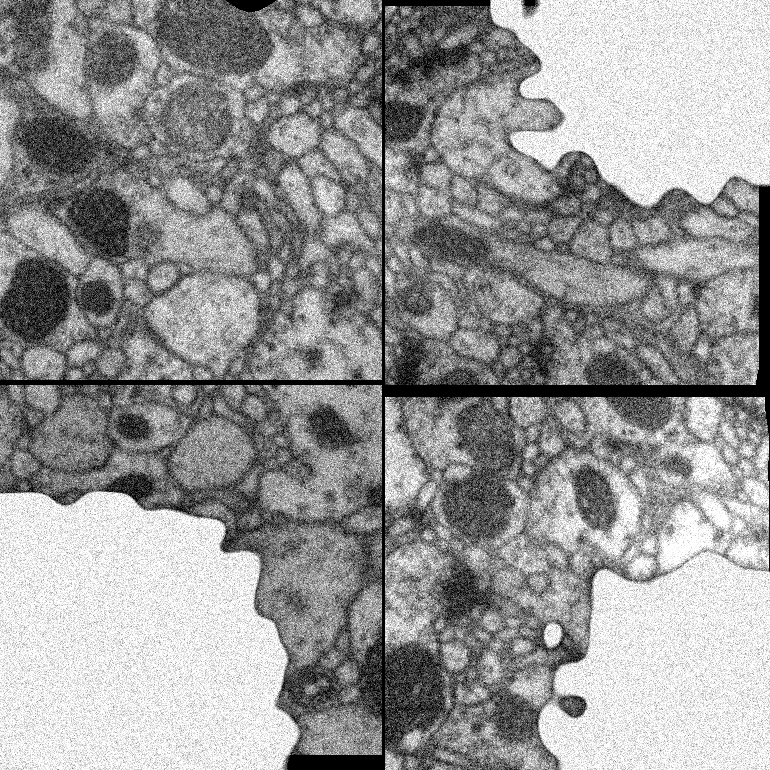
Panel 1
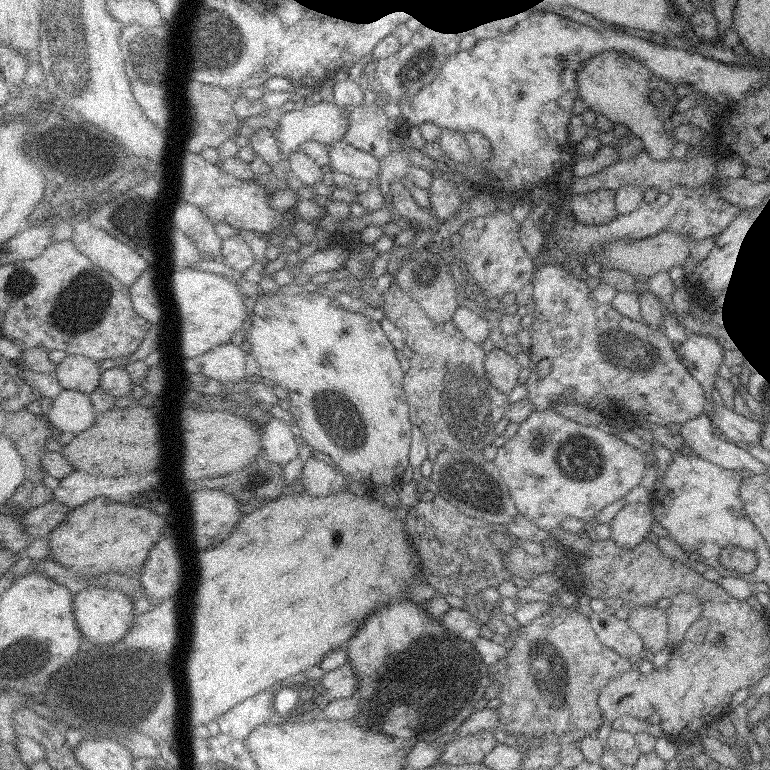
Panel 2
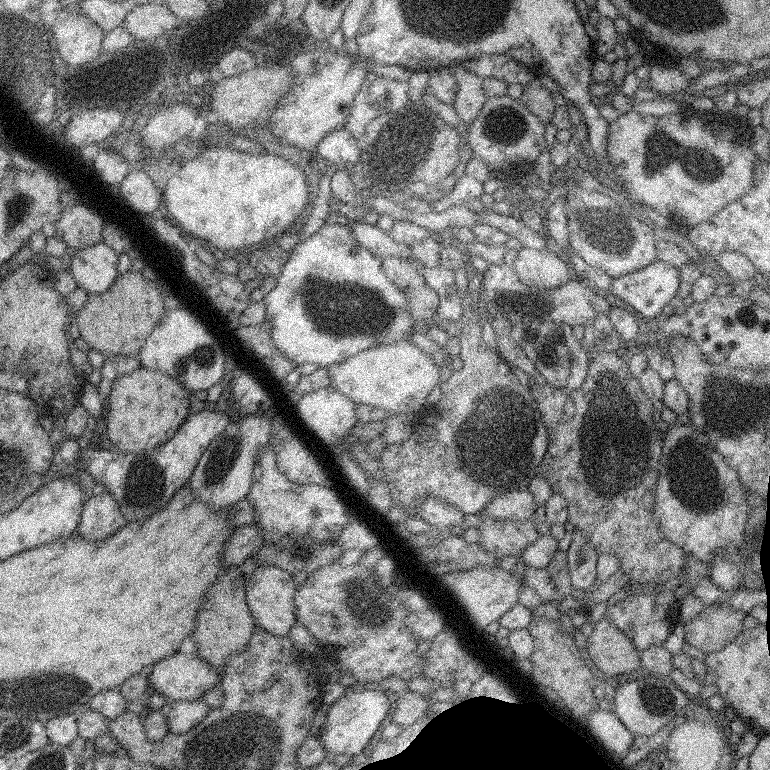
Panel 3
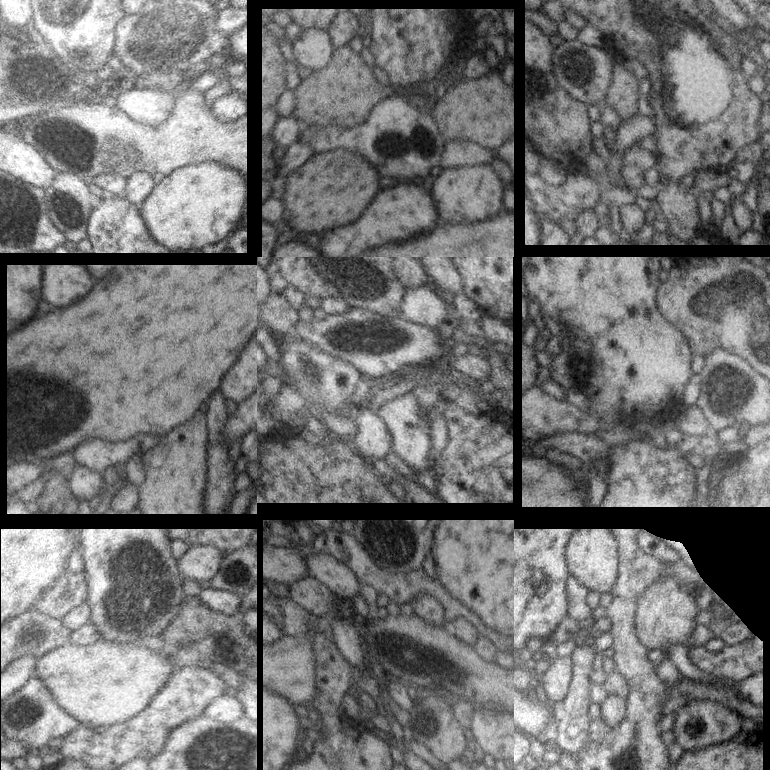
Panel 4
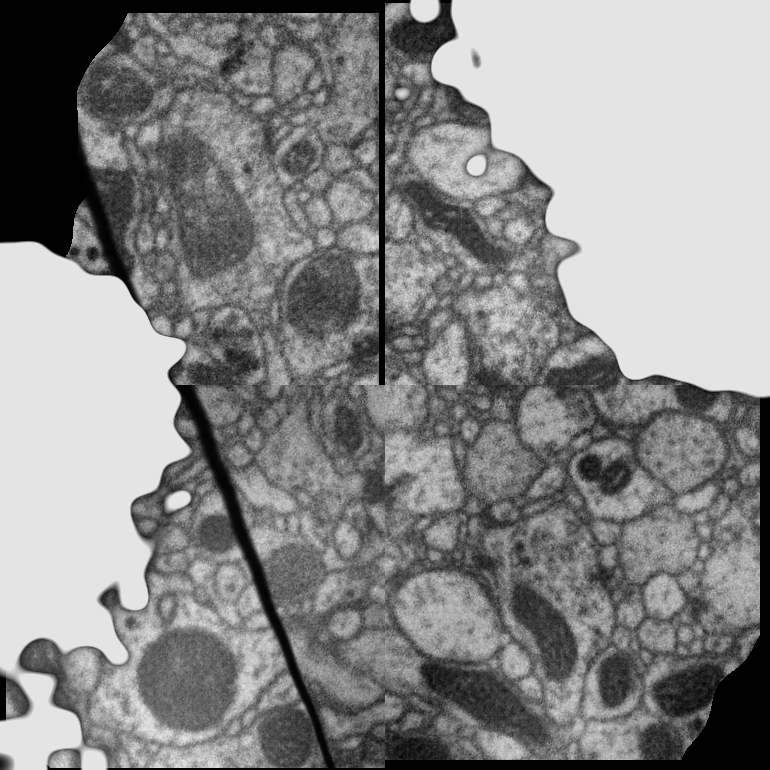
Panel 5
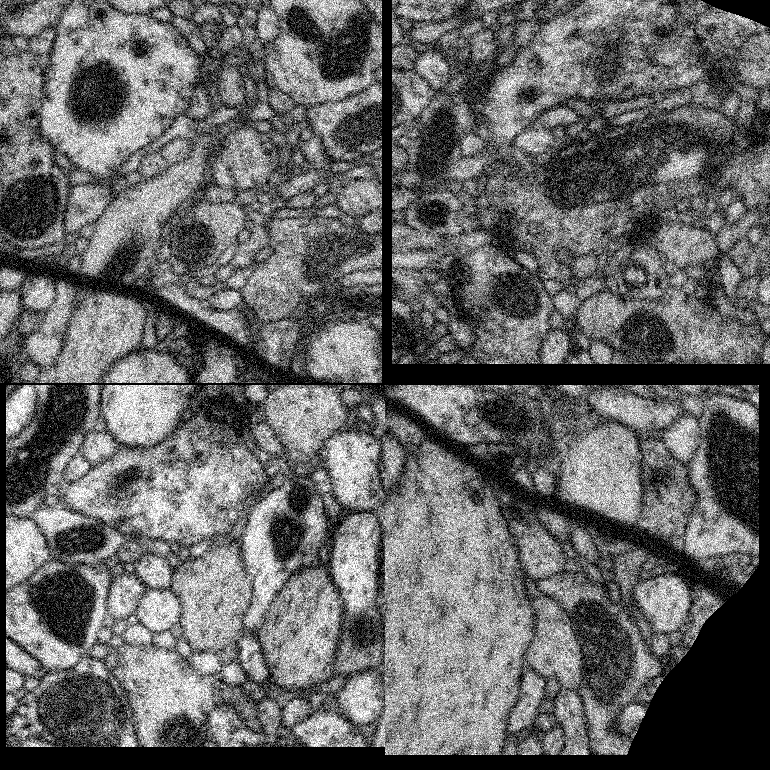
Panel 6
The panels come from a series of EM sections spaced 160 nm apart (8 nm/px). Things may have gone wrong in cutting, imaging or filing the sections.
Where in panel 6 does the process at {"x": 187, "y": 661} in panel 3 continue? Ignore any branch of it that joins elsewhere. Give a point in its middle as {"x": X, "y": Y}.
{"x": 532, "y": 690}

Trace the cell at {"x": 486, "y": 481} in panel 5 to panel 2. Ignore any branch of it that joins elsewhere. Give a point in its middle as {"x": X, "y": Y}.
{"x": 207, "y": 444}

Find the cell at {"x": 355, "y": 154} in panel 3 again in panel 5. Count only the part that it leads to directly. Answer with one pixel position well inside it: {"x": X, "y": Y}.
{"x": 344, "y": 621}

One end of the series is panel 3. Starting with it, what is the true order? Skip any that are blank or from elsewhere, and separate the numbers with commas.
3, 5, 6, 4, 1, 2

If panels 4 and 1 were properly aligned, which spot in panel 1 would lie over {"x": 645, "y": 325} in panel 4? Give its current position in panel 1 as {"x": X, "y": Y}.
{"x": 377, "y": 403}

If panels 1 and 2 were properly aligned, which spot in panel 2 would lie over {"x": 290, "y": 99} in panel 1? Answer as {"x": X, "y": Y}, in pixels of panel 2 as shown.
{"x": 272, "y": 97}

